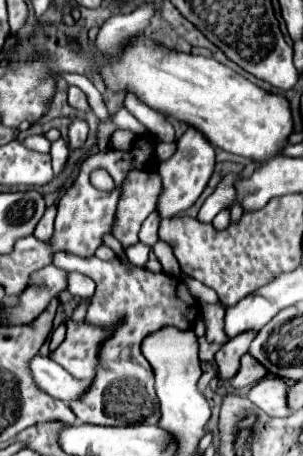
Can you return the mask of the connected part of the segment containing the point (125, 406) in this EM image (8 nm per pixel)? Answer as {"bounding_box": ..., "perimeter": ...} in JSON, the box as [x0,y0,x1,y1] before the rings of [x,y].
{"bounding_box":[53,252,199,424],"perimeter":[[[53,252],[53,266],[67,272],[75,270],[95,280],[97,292],[93,294],[93,300],[87,308],[87,322],[113,330],[113,334],[101,342],[91,386],[81,398],[71,400],[69,408],[83,424],[157,424],[161,418],[159,400],[153,388],[153,370],[141,354],[141,340],[149,332],[163,326],[177,326],[181,330],[191,328],[199,314],[197,300],[193,300],[189,288],[179,278],[167,276],[163,272],[155,274],[141,268],[129,268],[121,260],[81,260],[69,252]]]}

